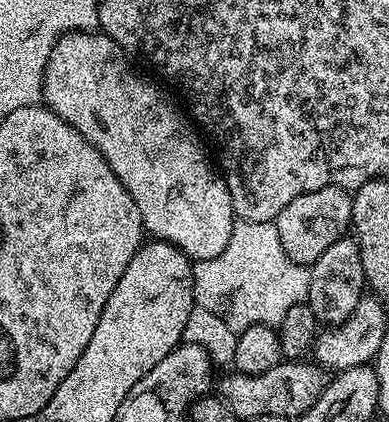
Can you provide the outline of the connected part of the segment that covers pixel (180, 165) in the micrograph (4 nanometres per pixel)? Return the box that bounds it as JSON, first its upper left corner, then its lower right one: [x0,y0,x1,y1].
[44,32,235,263]

